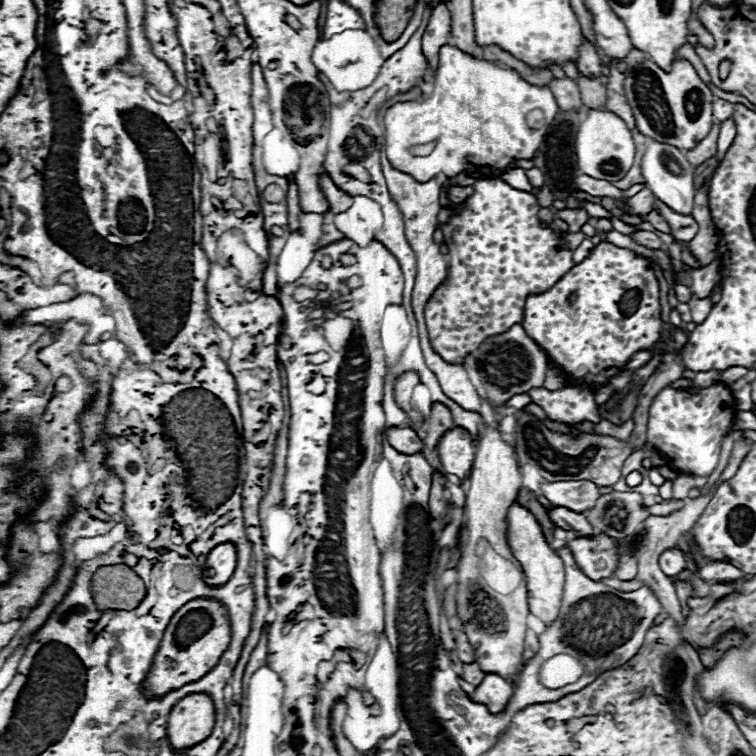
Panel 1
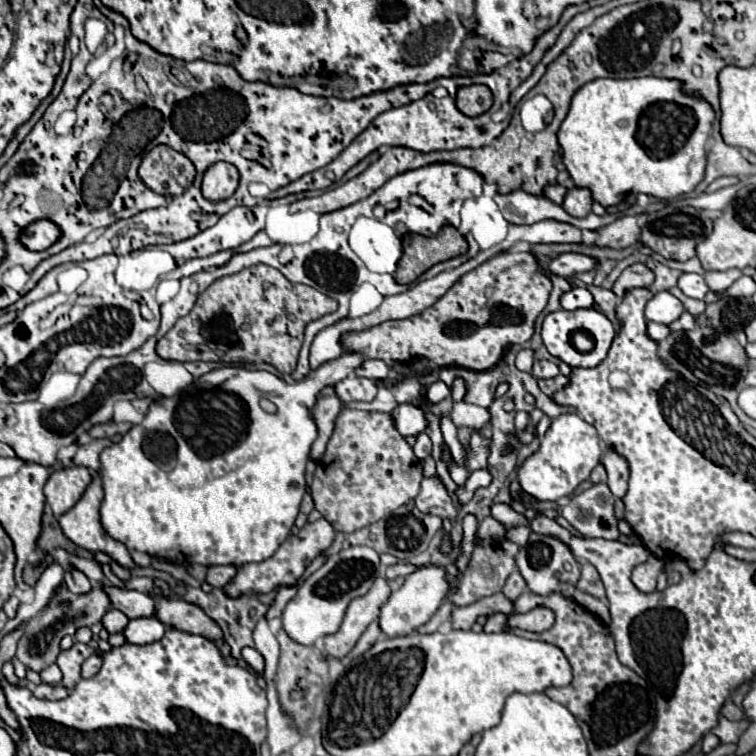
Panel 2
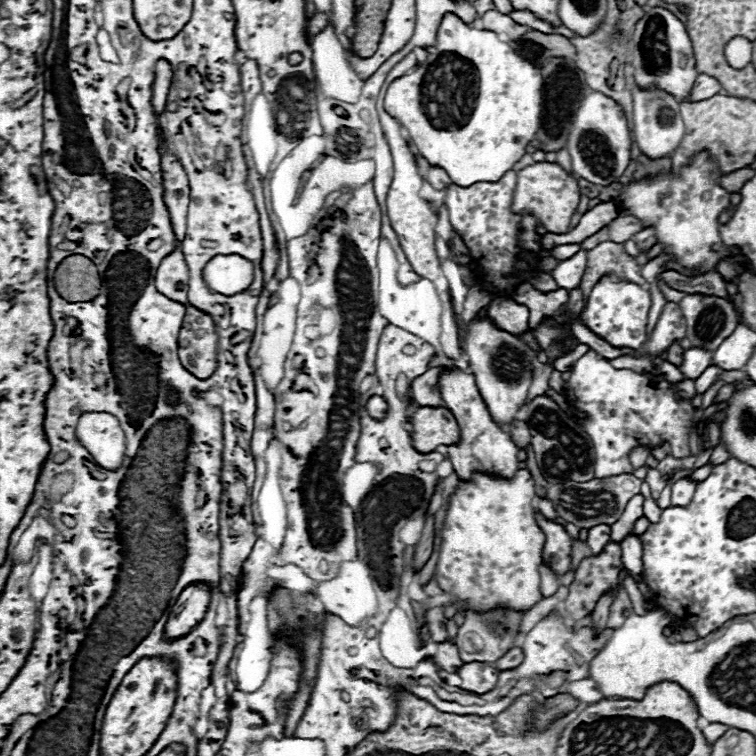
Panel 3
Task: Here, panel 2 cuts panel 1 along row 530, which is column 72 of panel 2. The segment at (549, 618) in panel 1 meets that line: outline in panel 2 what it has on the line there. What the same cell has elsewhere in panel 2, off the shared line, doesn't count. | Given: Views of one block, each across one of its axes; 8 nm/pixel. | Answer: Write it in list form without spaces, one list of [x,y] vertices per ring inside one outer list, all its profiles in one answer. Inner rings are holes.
[[[94,476],[94,478],[92,478],[92,484],[88,486],[88,490],[86,490],[86,494],[80,498],[80,502],[78,502],[72,510],[68,510],[66,514],[62,514],[62,516],[58,518],[60,528],[62,528],[64,536],[66,536],[68,540],[72,540],[76,546],[80,546],[80,548],[84,548],[84,550],[88,550],[88,552],[104,552],[104,554],[108,554],[114,562],[118,562],[122,568],[132,570],[132,568],[136,568],[136,564],[134,564],[134,560],[132,560],[128,548],[122,546],[120,542],[114,542],[114,538],[110,538],[110,536],[102,530],[100,512],[98,512],[102,498],[104,498],[104,494],[102,494],[100,478]]]

